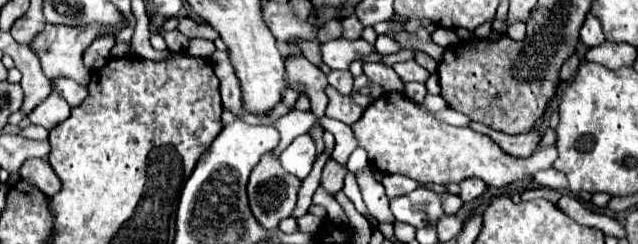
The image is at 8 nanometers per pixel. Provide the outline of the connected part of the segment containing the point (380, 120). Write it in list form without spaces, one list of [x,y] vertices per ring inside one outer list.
[[[395,91],[385,93],[379,99],[375,99],[365,109],[361,119],[355,125],[351,125],[351,129],[355,131],[359,145],[369,153],[369,161],[377,171],[405,175],[405,177],[411,177],[419,183],[459,183],[469,177],[479,177],[487,185],[503,187],[507,183],[521,181],[525,175],[533,175],[539,169],[549,169],[558,157],[555,145],[551,145],[551,147],[539,147],[535,151],[535,155],[531,155],[527,159],[513,159],[511,155],[503,153],[487,135],[481,135],[469,127],[453,127],[443,121],[437,121],[421,105],[415,105],[409,97],[405,97],[403,93],[395,93]]]

